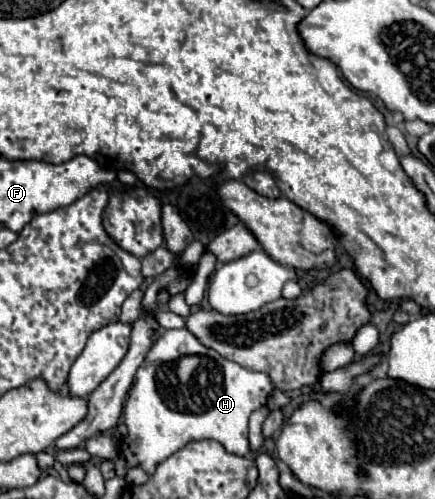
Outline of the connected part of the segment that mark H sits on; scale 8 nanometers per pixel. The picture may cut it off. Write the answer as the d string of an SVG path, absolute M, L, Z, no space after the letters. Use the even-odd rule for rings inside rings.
M188 329L162 331L158 335L158 339L154 341L152 349L148 351L146 361L140 365L140 369L136 373L136 381L134 381L130 393L128 393L128 401L126 401L126 409L124 409L124 423L128 427L128 435L120 443L120 453L126 459L126 467L128 469L140 467L148 475L152 475L156 471L156 467L162 461L166 461L170 455L174 455L176 451L180 451L188 443L202 441L202 439L220 441L228 453L242 455L242 457L250 455L248 417L250 417L252 411L266 405L272 391L274 391L274 385L272 385L272 381L266 373L248 371L248 369L240 367L238 363L224 359L214 349L202 345ZM184 355L200 355L202 361L200 361L200 365L198 365L198 369L192 377L192 387L190 389L174 389L174 381L172 381L174 379L174 363ZM194 393L200 397L198 403L192 397Z

